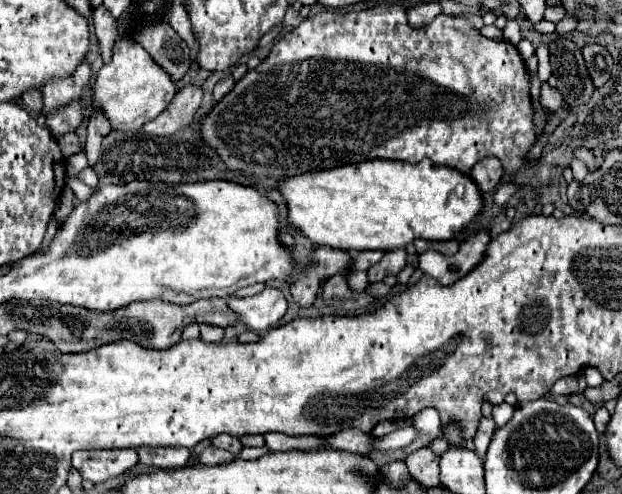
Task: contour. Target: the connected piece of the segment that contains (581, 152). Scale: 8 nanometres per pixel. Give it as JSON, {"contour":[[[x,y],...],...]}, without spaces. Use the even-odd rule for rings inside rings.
{"contour":[[[578,147],[575,151],[575,158],[581,159],[587,163],[589,173],[597,171],[597,166],[595,164],[595,159],[593,153],[584,147]]]}

